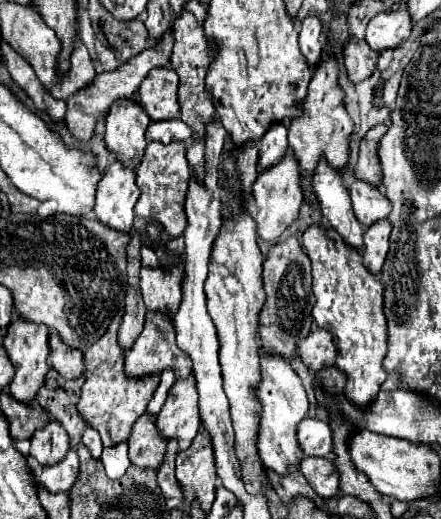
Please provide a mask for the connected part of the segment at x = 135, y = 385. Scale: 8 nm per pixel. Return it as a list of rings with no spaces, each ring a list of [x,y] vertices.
[[[109,326],[109,330],[99,338],[89,350],[83,352],[85,360],[85,384],[81,388],[81,398],[77,404],[83,420],[101,434],[103,446],[117,446],[125,442],[131,434],[131,426],[145,412],[147,402],[153,398],[155,386],[159,384],[159,376],[145,378],[127,378],[123,372],[125,352],[117,344],[117,328]]]

